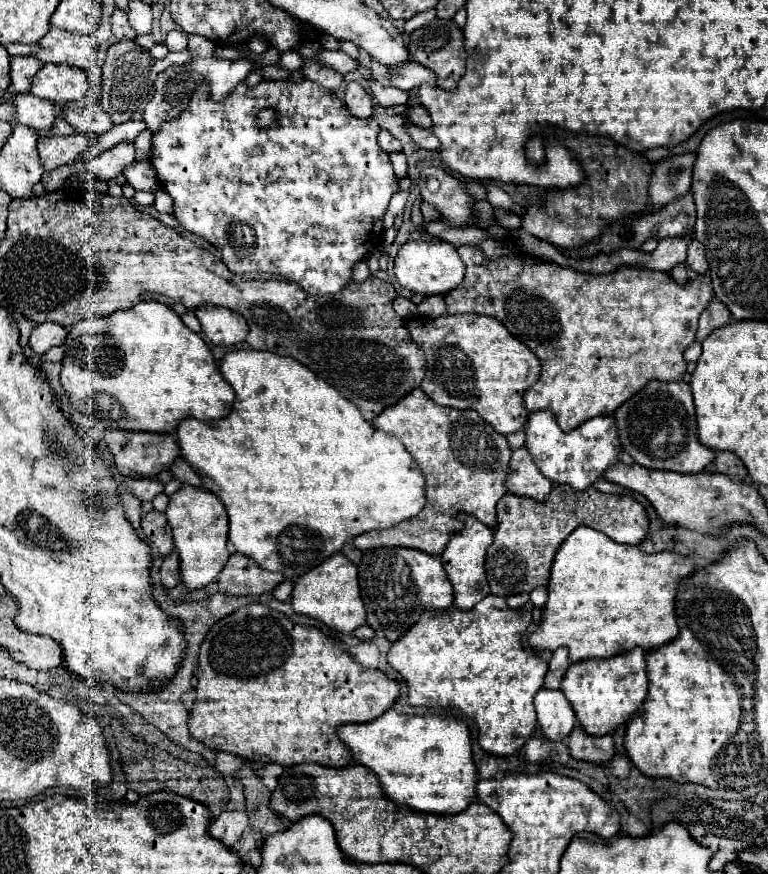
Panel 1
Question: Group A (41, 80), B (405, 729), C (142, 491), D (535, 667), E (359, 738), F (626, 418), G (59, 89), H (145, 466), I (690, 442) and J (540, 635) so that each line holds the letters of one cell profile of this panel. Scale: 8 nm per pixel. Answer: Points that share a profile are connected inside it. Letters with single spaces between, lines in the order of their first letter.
A G
B E
C
D
F I
H
J

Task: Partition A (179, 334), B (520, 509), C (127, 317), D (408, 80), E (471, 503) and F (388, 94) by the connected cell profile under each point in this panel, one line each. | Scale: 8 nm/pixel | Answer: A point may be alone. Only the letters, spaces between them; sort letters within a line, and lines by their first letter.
A C
B
D
E
F

